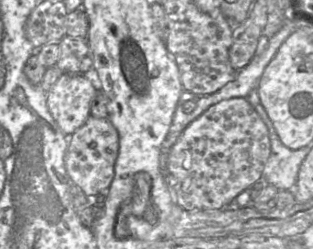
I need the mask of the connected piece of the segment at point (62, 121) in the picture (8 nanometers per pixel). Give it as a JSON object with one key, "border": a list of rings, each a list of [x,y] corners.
{"border":[[[92,68],[86,74],[62,73],[47,94],[47,107],[61,131],[71,136],[88,119],[91,103],[98,92],[97,76]]]}

